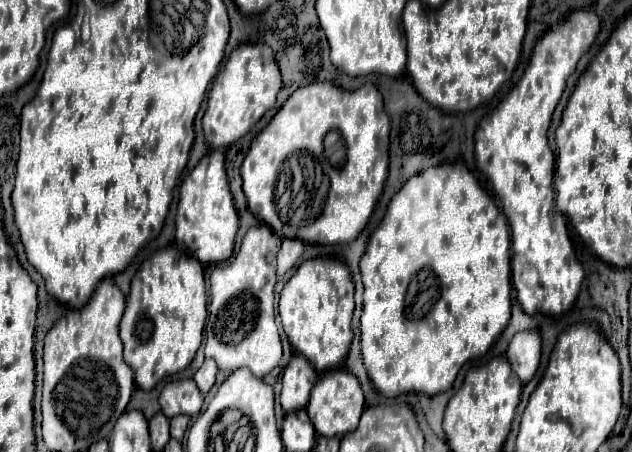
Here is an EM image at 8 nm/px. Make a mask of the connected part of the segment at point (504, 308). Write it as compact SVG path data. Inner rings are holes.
M458 158L456 162L438 164L418 172L416 176L408 178L406 184L398 190L398 194L390 200L386 214L378 228L372 232L366 252L360 260L360 272L364 282L364 312L360 318L362 324L362 358L368 370L368 376L376 390L382 396L398 396L402 392L422 392L428 396L446 392L454 380L458 370L464 366L466 360L484 356L492 342L504 332L510 320L510 230L508 222L494 202L493 196L478 184L474 174L466 168L466 164Z

